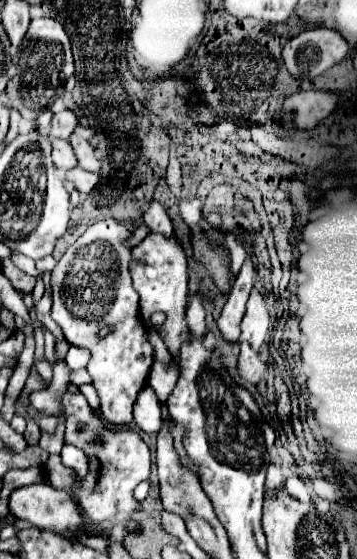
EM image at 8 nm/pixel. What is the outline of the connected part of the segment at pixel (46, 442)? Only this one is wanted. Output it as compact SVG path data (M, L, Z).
M61 427L57 429L57 435L45 435L43 433L39 440L39 447L45 449L47 453L51 453L51 455L59 455L61 453L61 447L63 447L61 435L63 435L63 429Z

